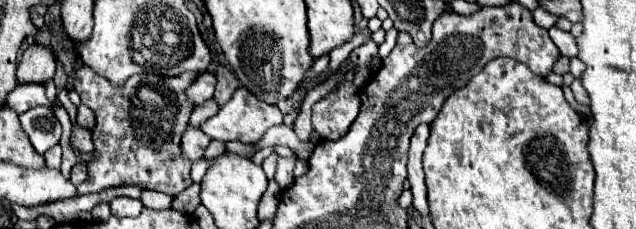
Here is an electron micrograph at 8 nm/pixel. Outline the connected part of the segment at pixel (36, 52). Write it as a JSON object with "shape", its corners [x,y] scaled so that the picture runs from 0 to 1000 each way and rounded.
{"shape":[[[46,197],[27,293],[30,362],[68,362],[86,328],[86,240],[71,197]]]}

